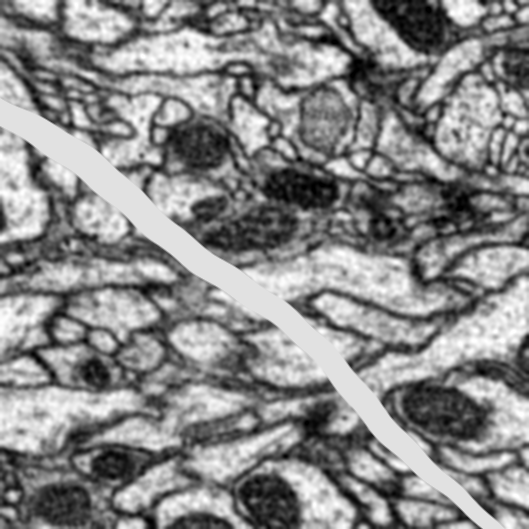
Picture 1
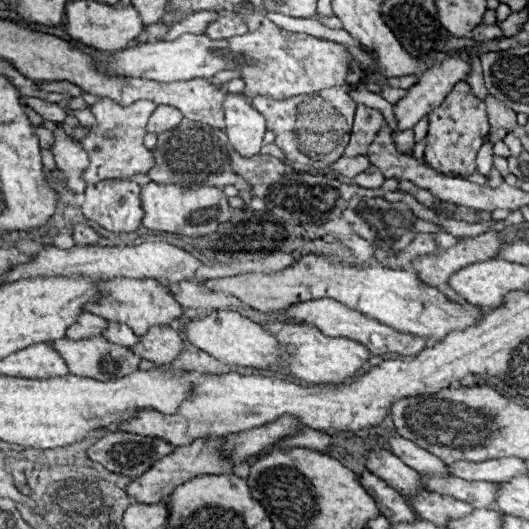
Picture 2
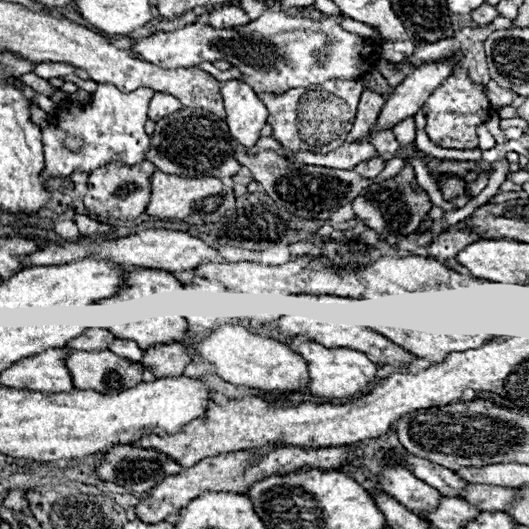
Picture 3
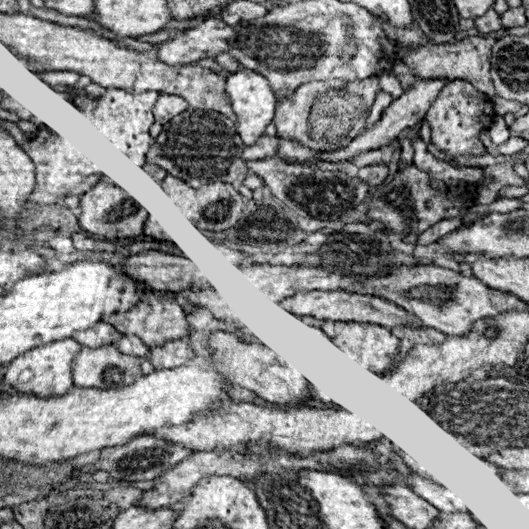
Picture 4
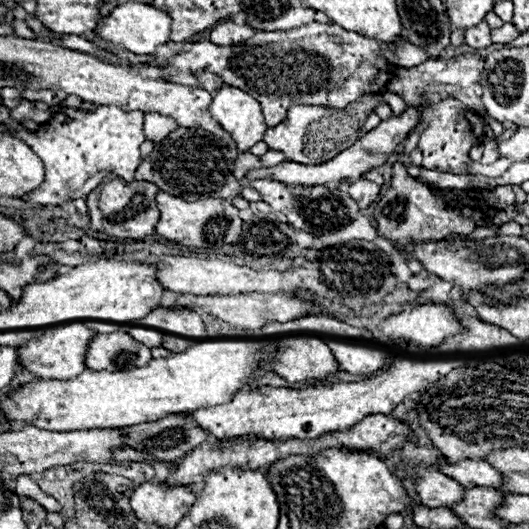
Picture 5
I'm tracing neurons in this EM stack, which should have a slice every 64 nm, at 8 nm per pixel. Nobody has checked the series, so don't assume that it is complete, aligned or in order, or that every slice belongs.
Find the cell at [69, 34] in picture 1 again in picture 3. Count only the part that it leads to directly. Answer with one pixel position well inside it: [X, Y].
[116, 11]

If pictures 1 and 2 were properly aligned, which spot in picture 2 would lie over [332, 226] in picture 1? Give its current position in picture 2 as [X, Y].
[325, 234]

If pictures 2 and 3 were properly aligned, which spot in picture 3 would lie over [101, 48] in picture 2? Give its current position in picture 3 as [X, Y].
[103, 32]

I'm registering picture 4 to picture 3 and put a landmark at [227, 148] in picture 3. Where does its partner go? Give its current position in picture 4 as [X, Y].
[234, 150]

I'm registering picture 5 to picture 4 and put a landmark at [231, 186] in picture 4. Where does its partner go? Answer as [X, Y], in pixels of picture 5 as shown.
[224, 201]

